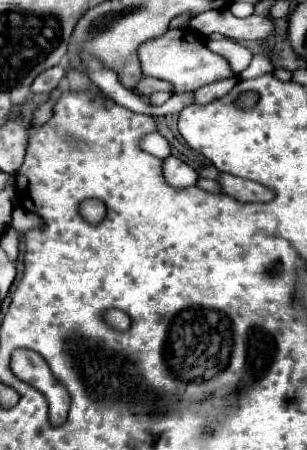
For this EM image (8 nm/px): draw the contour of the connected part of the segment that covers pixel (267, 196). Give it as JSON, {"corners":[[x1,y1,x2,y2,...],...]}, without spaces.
{"corners":[[220,172,218,176,220,190,240,202,270,202,274,198,274,190,252,182,252,180,242,180,238,176,230,176,226,172]]}

